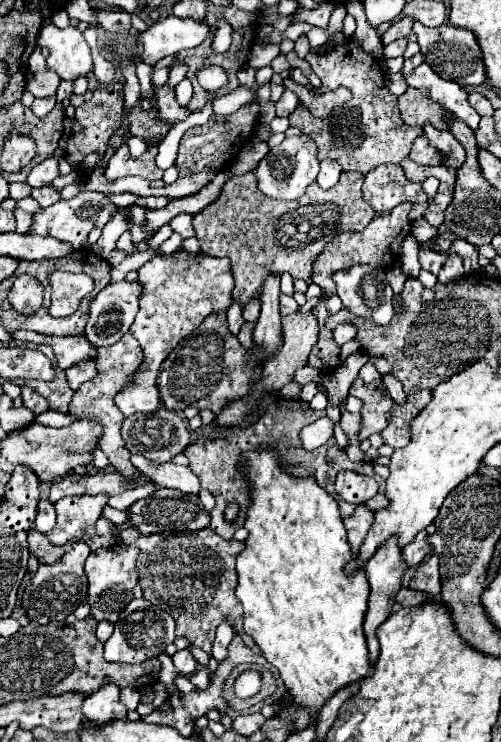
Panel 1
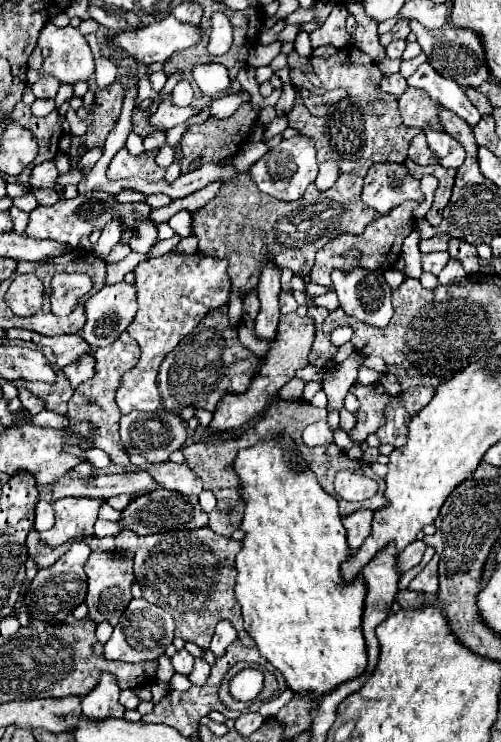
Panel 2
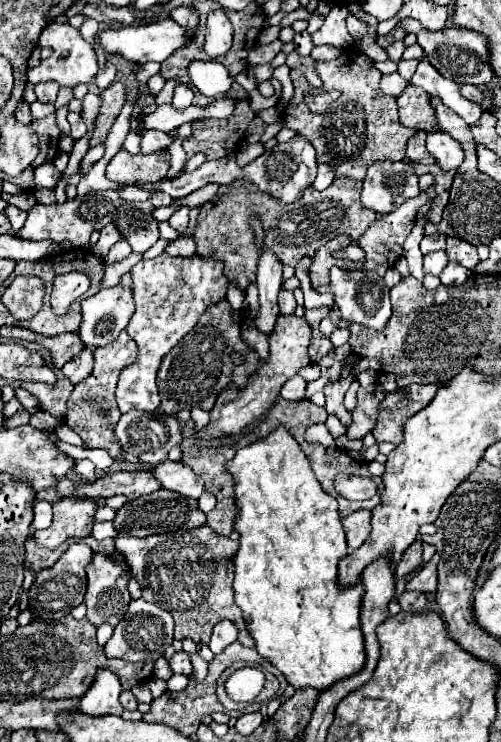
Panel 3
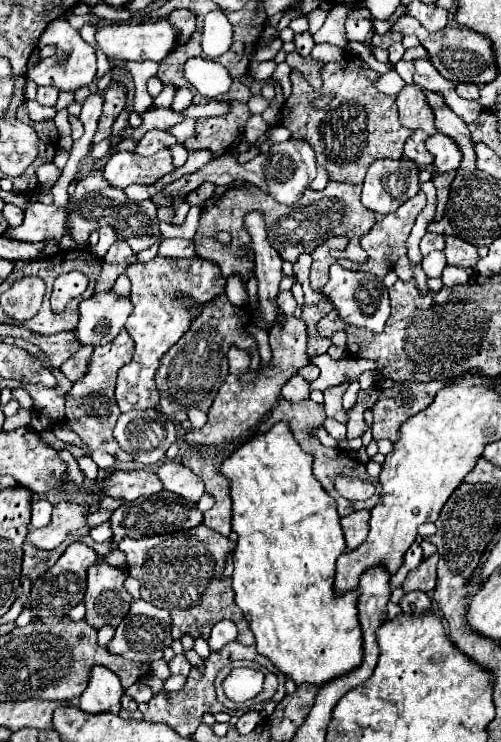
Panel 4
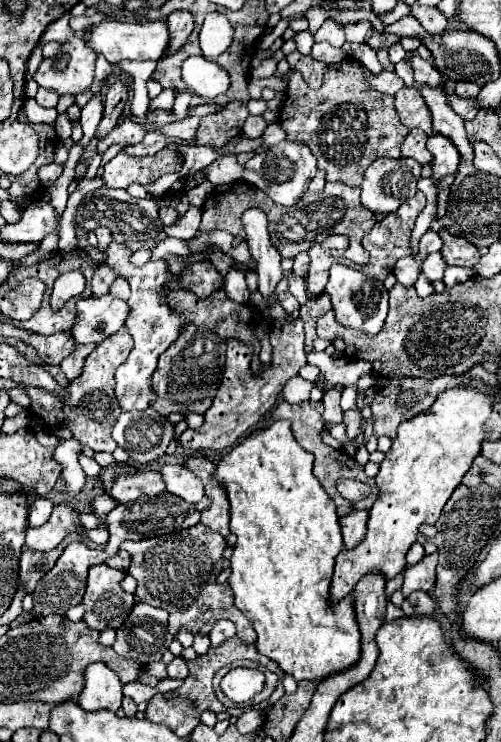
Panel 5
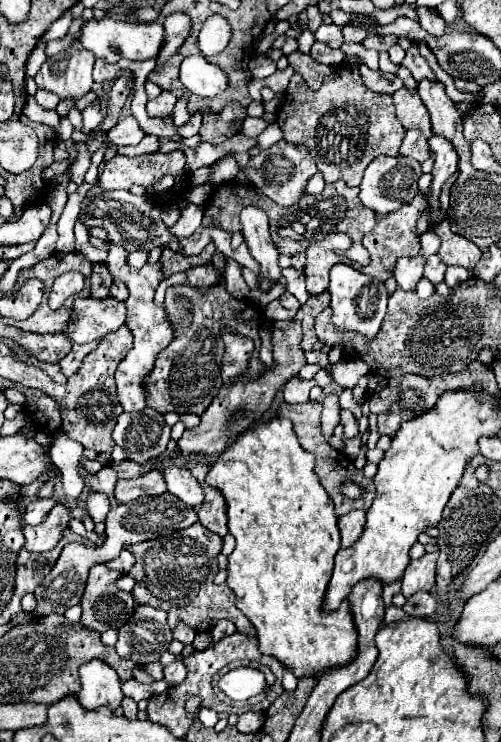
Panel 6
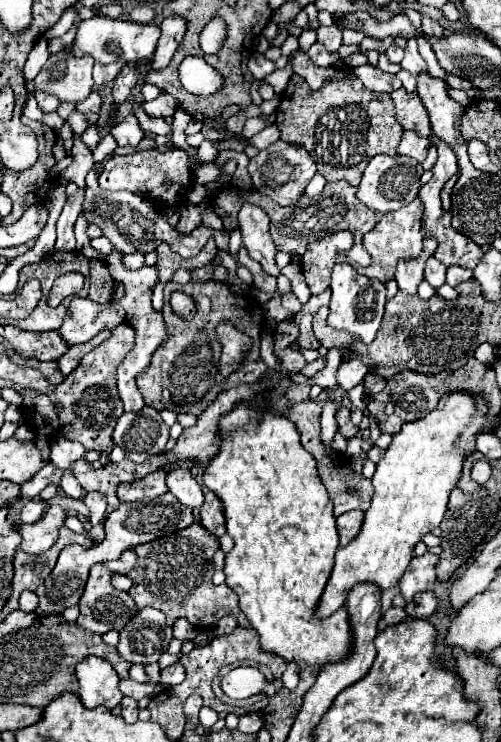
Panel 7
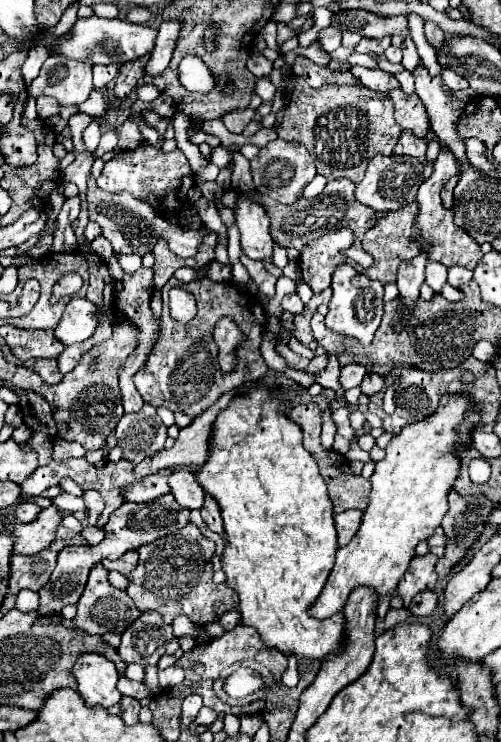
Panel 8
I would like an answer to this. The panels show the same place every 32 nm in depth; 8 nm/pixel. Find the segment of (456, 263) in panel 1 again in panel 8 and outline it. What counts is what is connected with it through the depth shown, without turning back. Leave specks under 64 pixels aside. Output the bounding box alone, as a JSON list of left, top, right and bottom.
[448,266,472,288]

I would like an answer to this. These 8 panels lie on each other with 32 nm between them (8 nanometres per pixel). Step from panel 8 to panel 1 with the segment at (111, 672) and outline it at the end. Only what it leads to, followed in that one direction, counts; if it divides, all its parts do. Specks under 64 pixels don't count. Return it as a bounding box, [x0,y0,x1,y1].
[82,682,128,726]

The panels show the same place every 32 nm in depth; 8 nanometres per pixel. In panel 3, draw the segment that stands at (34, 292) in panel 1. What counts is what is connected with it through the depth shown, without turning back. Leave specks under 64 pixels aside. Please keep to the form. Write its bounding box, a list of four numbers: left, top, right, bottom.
[2,276,44,320]

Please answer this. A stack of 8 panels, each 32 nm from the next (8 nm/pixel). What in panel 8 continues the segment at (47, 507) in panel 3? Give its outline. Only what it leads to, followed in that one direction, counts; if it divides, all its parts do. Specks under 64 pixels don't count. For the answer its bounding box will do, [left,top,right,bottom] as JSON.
[14,502,40,522]

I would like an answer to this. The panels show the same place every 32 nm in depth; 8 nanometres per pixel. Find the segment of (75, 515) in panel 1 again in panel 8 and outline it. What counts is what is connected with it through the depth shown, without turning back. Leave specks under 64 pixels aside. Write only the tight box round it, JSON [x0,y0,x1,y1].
[10,506,62,556]

